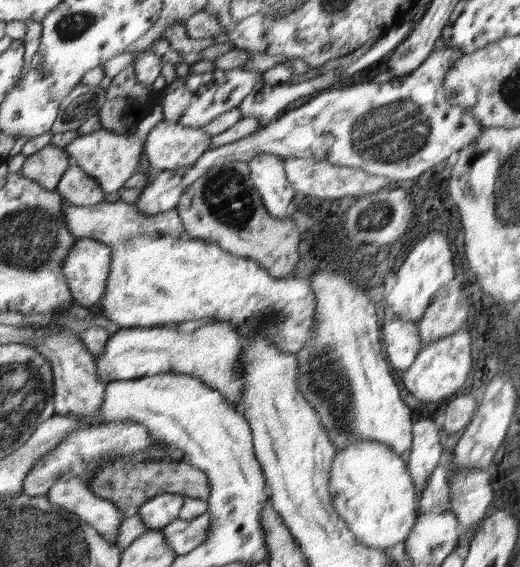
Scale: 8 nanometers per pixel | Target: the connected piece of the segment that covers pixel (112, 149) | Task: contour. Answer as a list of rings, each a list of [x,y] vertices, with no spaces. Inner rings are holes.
[[[158,105],[153,113],[142,122],[135,136],[127,136],[123,131],[104,128],[97,133],[91,133],[91,135],[80,134],[78,138],[65,147],[65,151],[70,153],[72,159],[77,159],[79,165],[87,173],[90,173],[102,183],[106,193],[122,192],[126,189],[127,181],[140,172],[140,163],[149,135],[157,128],[157,125],[165,120],[164,109]]]

